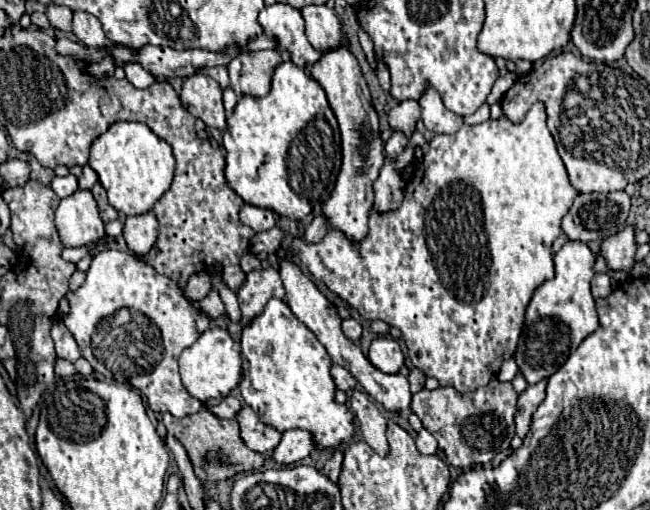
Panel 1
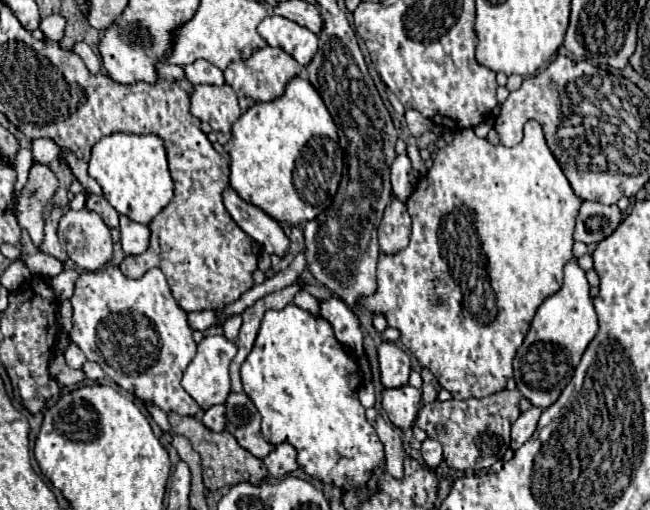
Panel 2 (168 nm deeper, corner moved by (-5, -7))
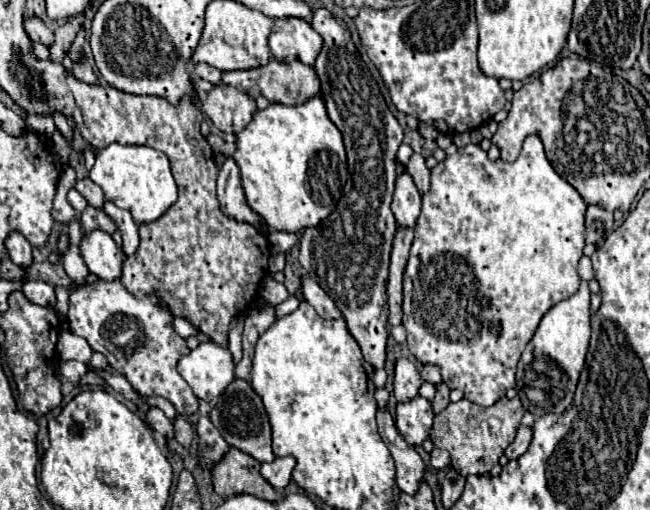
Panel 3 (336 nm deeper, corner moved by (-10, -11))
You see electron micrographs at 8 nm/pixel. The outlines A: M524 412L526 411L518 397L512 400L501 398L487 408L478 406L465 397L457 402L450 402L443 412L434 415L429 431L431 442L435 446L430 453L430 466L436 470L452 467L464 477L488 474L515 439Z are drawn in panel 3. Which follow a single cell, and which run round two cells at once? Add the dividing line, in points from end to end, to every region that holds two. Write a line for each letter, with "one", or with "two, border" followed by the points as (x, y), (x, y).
A: two, border (435, 447), (442, 448), (448, 453), (450, 466)

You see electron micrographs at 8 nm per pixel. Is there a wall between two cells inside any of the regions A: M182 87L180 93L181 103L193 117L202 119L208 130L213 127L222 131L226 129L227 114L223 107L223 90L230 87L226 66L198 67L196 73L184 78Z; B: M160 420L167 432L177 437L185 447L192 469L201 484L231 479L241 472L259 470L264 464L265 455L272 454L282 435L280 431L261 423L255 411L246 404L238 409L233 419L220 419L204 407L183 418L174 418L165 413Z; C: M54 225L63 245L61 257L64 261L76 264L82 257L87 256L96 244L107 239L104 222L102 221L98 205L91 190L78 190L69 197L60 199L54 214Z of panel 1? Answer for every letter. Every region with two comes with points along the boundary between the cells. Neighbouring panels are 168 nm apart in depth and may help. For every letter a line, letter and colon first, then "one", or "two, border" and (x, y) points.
A: two, border (196, 73), (204, 73), (210, 76), (223, 89)
B: two, border (235, 418), (240, 438), (250, 448), (264, 455)
C: two, border (95, 244), (90, 243), (83, 247), (66, 246), (64, 248)

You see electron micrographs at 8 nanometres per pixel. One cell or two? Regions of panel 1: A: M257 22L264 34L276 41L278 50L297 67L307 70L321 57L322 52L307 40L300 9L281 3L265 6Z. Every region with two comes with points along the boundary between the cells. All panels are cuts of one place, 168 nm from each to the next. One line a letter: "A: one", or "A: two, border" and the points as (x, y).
A: one

